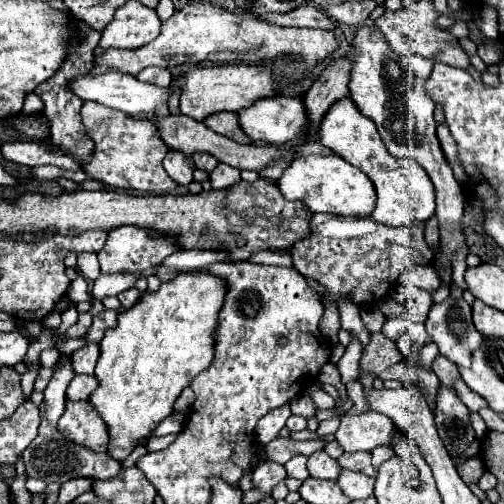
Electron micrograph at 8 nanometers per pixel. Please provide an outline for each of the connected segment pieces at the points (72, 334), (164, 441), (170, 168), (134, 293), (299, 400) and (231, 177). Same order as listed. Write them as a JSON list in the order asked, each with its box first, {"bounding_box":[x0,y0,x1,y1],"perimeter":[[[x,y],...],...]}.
[{"bounding_box":[67,312,91,338],"perimeter":[[[89,312],[87,314],[79,314],[77,322],[71,328],[67,328],[67,336],[69,338],[83,338],[83,334],[87,334],[89,326],[91,326],[91,314]]]},{"bounding_box":[147,434,179,452],"perimeter":[[[169,434],[169,436],[161,436],[161,438],[149,438],[147,440],[147,450],[149,452],[155,452],[155,450],[165,450],[177,438],[179,434]]]},{"bounding_box":[163,148,193,184],"perimeter":[[[169,148],[163,166],[177,184],[189,184],[193,180],[193,168],[187,164],[187,154],[179,154],[179,150]]]},{"bounding_box":[117,288,141,308],"perimeter":[[[129,288],[129,290],[121,292],[117,298],[119,298],[123,308],[131,308],[131,304],[135,304],[139,300],[139,296],[141,296],[141,292],[137,288]]]},{"bounding_box":[289,394,315,418],"perimeter":[[[307,394],[295,396],[289,404],[291,404],[291,412],[293,414],[299,414],[303,418],[311,418],[315,414],[315,404],[311,402],[311,398]]]},{"bounding_box":[209,164,241,190],"perimeter":[[[217,164],[217,168],[209,174],[209,182],[213,188],[217,190],[223,190],[223,188],[229,188],[233,184],[237,184],[241,180],[239,176],[239,170],[235,170],[233,166],[227,166],[227,164]]]}]

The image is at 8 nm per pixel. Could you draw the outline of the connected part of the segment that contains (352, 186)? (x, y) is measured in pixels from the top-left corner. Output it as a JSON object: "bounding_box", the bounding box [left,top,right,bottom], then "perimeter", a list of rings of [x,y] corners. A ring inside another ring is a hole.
{"bounding_box":[279,156,375,218],"perimeter":[[[307,156],[291,162],[279,178],[279,188],[289,200],[303,200],[311,212],[363,218],[375,210],[373,182],[355,166],[339,156]]]}

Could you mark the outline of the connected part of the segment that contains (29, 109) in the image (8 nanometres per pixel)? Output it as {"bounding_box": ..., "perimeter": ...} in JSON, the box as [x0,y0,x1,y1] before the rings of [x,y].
{"bounding_box":[23,94,43,114],"perimeter":[[[27,94],[25,96],[25,104],[23,104],[23,114],[39,114],[43,112],[43,100],[37,94]]]}

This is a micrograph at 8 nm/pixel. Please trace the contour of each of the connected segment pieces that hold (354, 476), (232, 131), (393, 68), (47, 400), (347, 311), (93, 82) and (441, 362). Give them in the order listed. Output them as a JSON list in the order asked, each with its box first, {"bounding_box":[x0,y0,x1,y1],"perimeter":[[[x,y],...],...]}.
[{"bounding_box":[337,470,375,500],"perimeter":[[[341,470],[337,476],[337,484],[341,486],[341,490],[351,498],[351,500],[363,500],[367,496],[373,494],[373,484],[375,480],[359,474],[359,472],[351,472],[351,470]]]},{"bounding_box":[205,112,251,144],"perimeter":[[[217,112],[211,114],[209,118],[205,118],[205,124],[215,130],[217,134],[223,134],[239,144],[249,144],[251,140],[247,138],[247,134],[243,134],[243,130],[239,130],[239,116],[235,112]]]},{"bounding_box":[349,26,465,272],"perimeter":[[[375,26],[359,28],[351,48],[355,66],[351,70],[349,94],[359,110],[377,124],[379,136],[385,142],[391,156],[411,158],[419,162],[429,174],[435,196],[437,196],[437,220],[441,230],[441,252],[437,254],[433,266],[437,272],[451,268],[453,256],[459,248],[465,246],[465,236],[461,228],[461,218],[465,212],[465,196],[459,182],[453,176],[453,170],[443,154],[439,138],[435,134],[435,102],[423,90],[423,84],[431,76],[433,62],[423,56],[401,56],[389,48],[383,40],[383,34]]]},{"bounding_box":[23,356,121,484],"perimeter":[[[61,356],[57,360],[57,364],[53,366],[53,378],[51,382],[47,384],[45,388],[45,398],[43,398],[43,404],[39,406],[41,410],[41,426],[39,426],[39,436],[29,444],[29,448],[23,452],[23,460],[25,460],[25,472],[29,478],[39,478],[39,480],[45,480],[47,484],[51,482],[67,482],[71,478],[79,478],[79,476],[85,476],[85,478],[91,478],[91,480],[107,480],[115,474],[121,472],[121,462],[111,458],[109,454],[97,454],[97,452],[91,452],[79,444],[73,444],[69,440],[65,440],[59,432],[57,432],[57,420],[59,416],[63,414],[65,410],[65,392],[67,392],[67,386],[69,382],[73,380],[75,376],[75,370],[71,366],[71,358],[69,356]]]},{"bounding_box":[337,296,369,346],"perimeter":[[[339,296],[337,306],[339,306],[339,316],[341,316],[341,326],[343,326],[347,332],[355,332],[355,334],[359,336],[361,344],[365,346],[367,340],[369,340],[369,330],[361,324],[359,306],[355,306],[347,296]]]},{"bounding_box":[71,72,175,114],"perimeter":[[[103,72],[97,76],[85,74],[85,76],[77,76],[75,82],[71,82],[71,90],[81,98],[81,100],[93,100],[99,102],[107,108],[115,108],[127,114],[155,114],[157,108],[161,104],[169,104],[169,98],[173,96],[175,88],[167,86],[155,86],[149,82],[141,82],[131,74],[121,74],[121,72]]]},{"bounding_box":[433,354,459,388],"perimeter":[[[441,354],[433,360],[433,372],[441,378],[441,384],[449,386],[449,388],[453,388],[453,382],[459,378],[457,366],[451,364],[451,362],[447,362],[447,358],[443,358]]]}]

